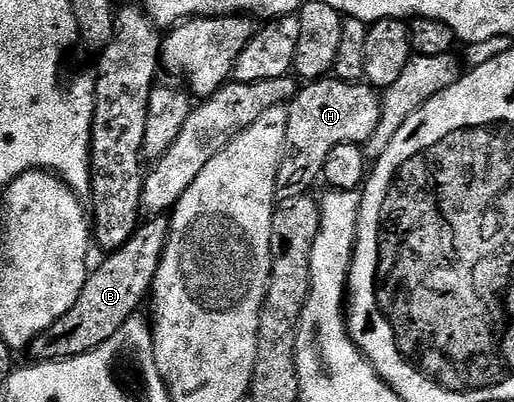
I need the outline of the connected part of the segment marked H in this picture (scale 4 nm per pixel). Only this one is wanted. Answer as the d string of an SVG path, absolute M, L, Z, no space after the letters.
M332 79L312 80L304 84L289 102L287 152L279 168L277 193L280 198L302 197L321 177L325 155L338 145L366 143L375 131L382 113L380 94L366 83L350 85Z

